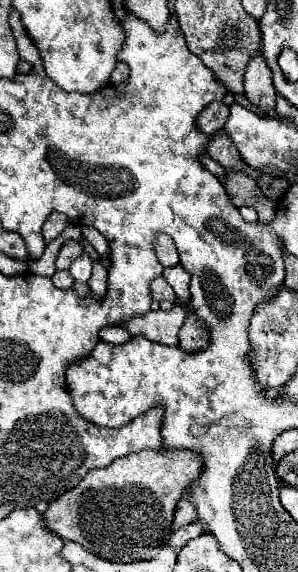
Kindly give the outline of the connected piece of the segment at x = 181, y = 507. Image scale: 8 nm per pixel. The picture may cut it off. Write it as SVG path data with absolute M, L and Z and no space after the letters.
M181 498L175 506L175 516L173 516L173 524L171 524L171 530L177 530L181 526L187 526L191 522L197 520L197 512L195 512L195 506L189 502L189 498Z

